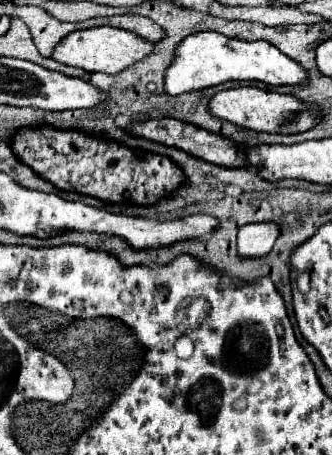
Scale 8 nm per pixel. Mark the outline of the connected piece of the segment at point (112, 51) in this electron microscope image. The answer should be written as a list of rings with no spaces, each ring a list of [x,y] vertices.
[[[95,27],[95,29],[83,29],[83,31],[73,31],[71,35],[67,35],[53,53],[53,59],[63,63],[63,65],[71,65],[71,67],[79,67],[85,71],[97,71],[97,73],[119,73],[125,67],[131,67],[133,63],[137,63],[139,59],[145,59],[147,55],[151,55],[151,47],[155,47],[155,43],[147,41],[145,37],[131,33],[127,29],[117,29],[117,27]]]

